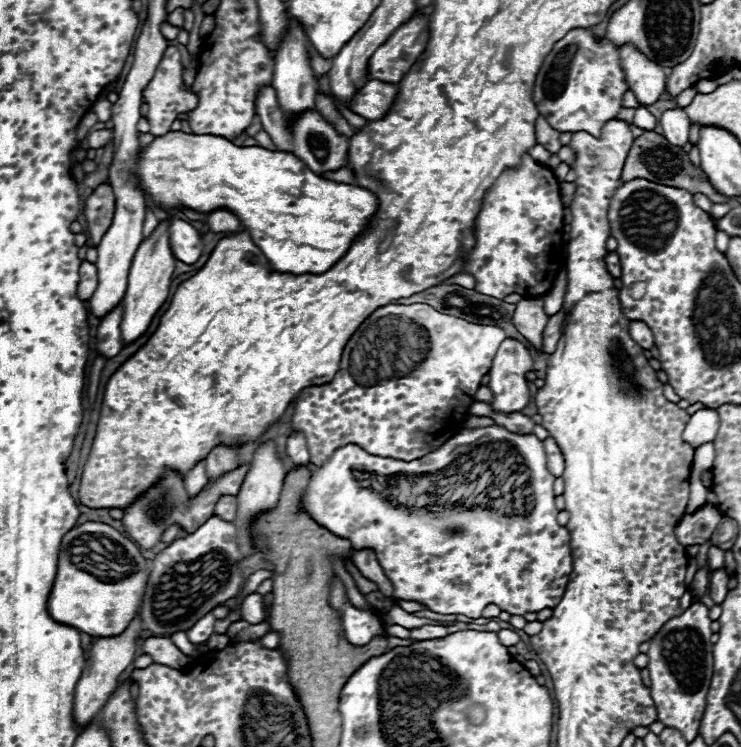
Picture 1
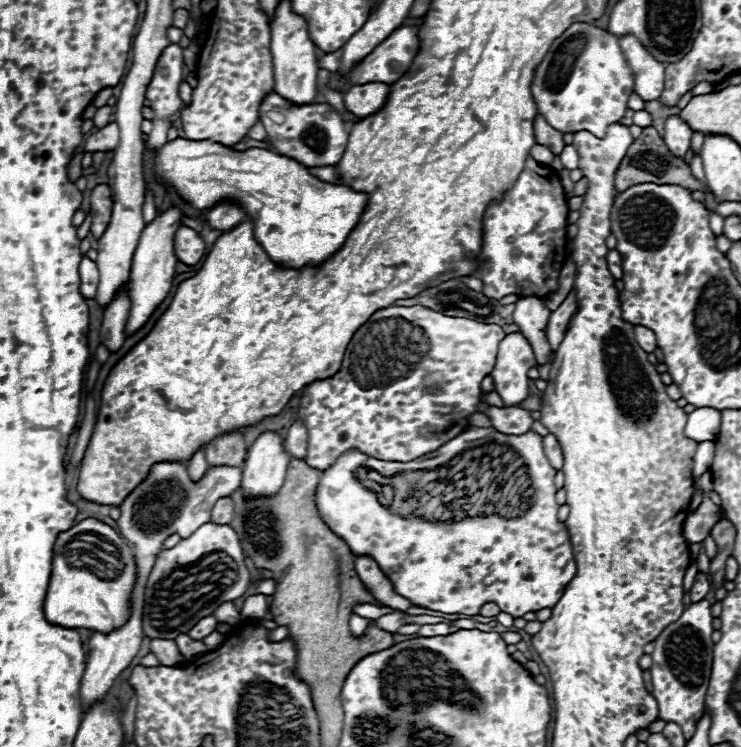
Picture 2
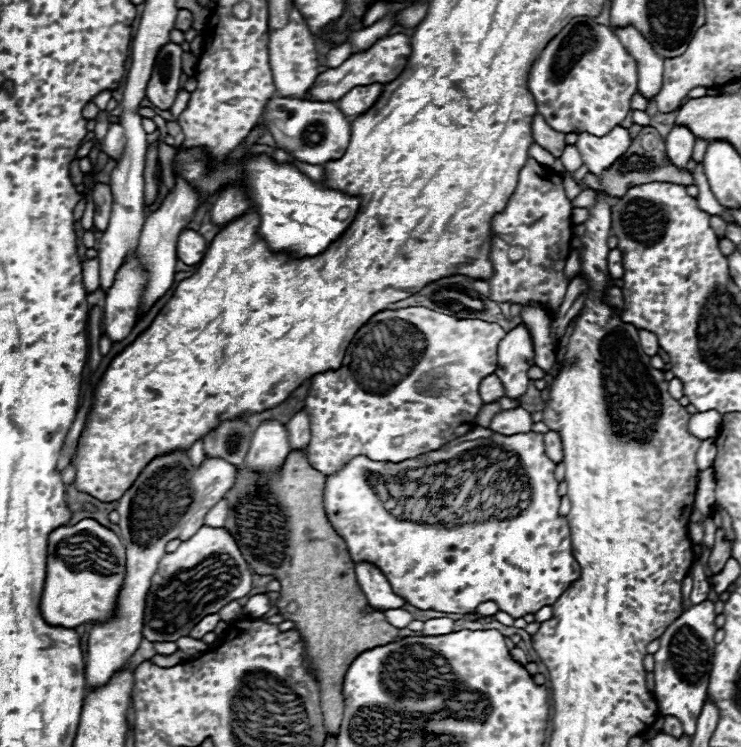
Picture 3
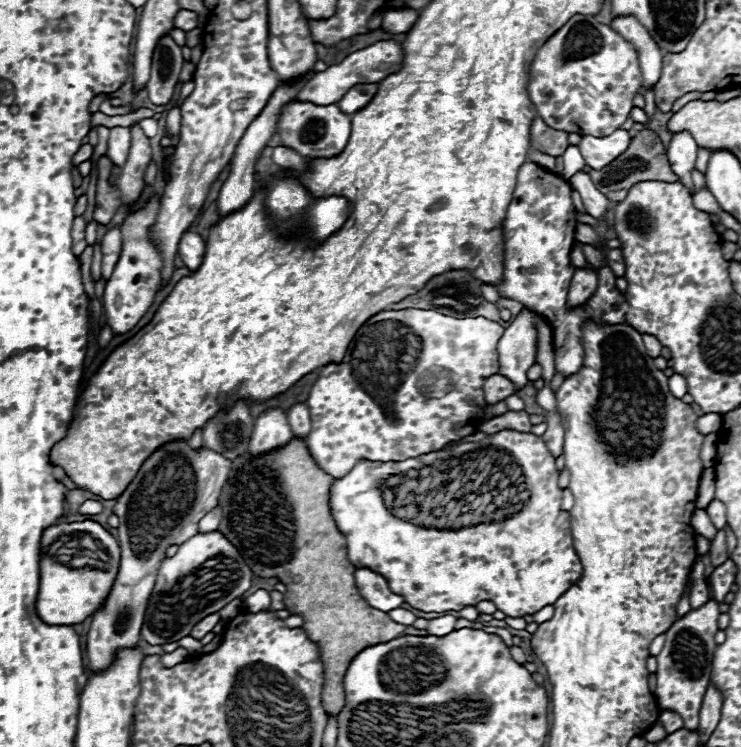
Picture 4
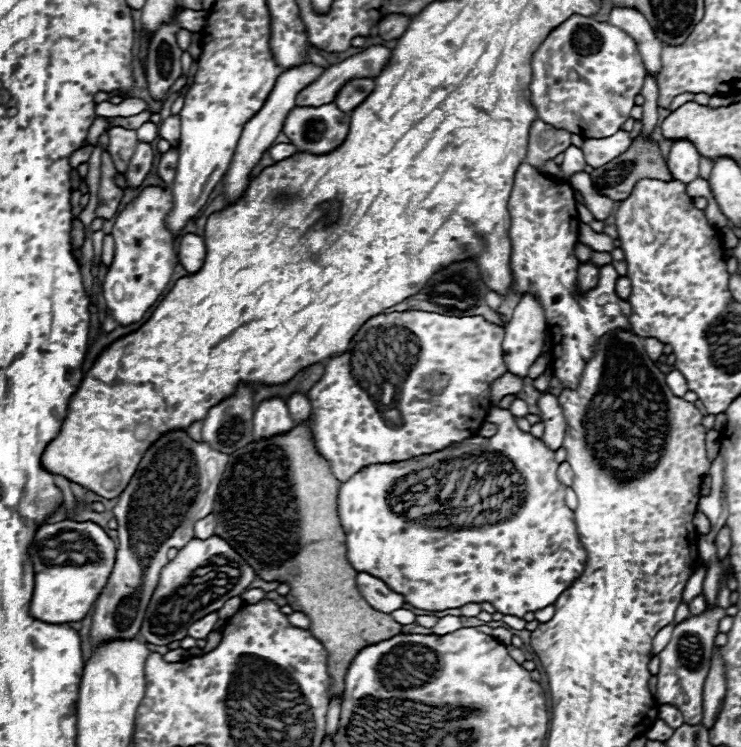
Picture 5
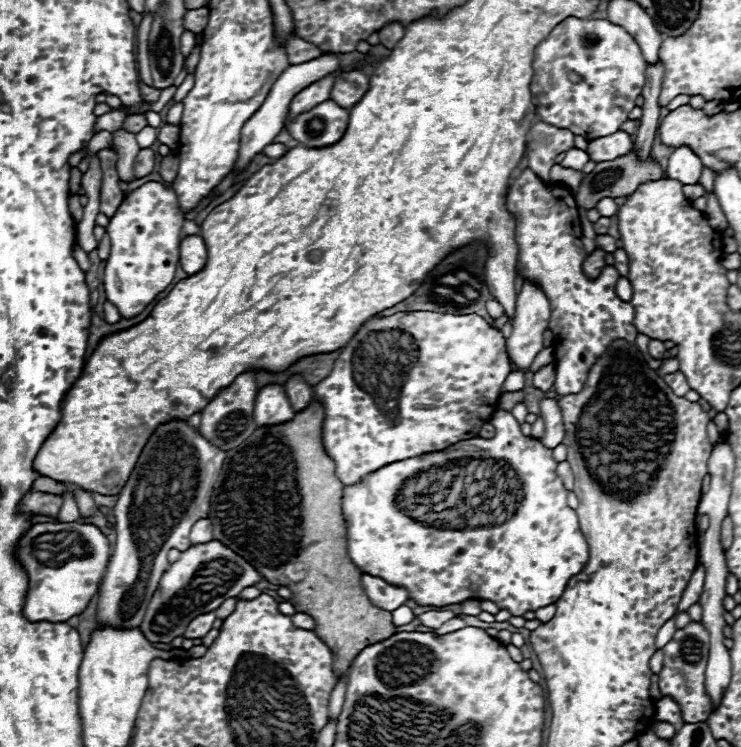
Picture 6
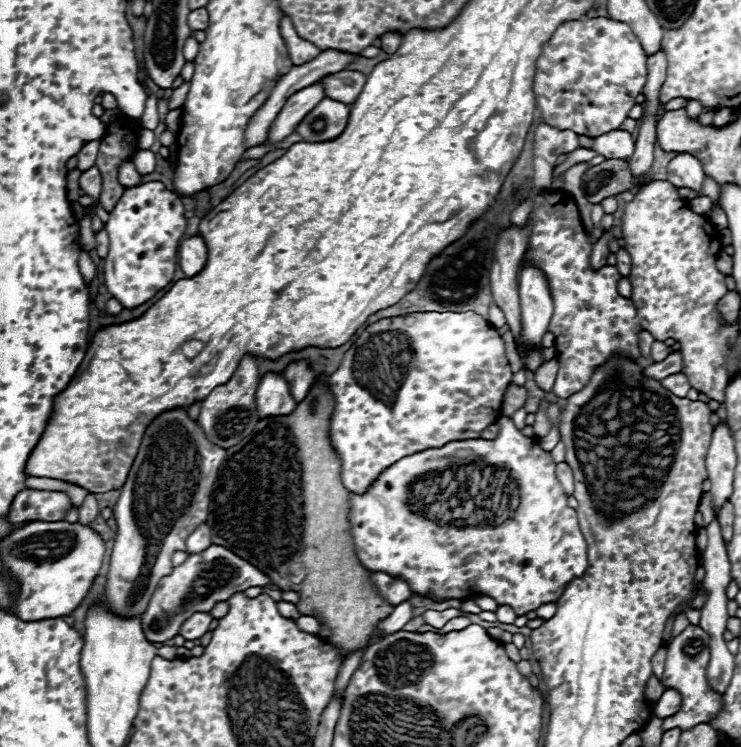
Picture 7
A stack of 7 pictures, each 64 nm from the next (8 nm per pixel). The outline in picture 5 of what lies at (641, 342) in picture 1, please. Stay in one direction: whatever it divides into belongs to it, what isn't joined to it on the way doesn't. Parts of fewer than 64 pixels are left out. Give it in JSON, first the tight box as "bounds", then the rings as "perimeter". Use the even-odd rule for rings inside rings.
{"bounds":[644,338,664,360],"perimeter":[[[644,338],[644,344],[646,344],[646,352],[652,360],[658,360],[662,354],[664,354],[664,344],[656,338]]]}

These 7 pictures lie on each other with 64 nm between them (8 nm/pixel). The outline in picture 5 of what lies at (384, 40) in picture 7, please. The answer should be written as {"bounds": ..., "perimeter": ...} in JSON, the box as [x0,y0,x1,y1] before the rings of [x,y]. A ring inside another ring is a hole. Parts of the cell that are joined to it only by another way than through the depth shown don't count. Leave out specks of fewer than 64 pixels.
{"bounds":[378,14,410,42],"perimeter":[[[390,14],[388,18],[384,18],[380,24],[378,24],[378,30],[380,30],[380,38],[390,42],[390,40],[396,40],[400,38],[406,28],[410,24],[410,18],[406,16],[400,16],[400,14]]]}

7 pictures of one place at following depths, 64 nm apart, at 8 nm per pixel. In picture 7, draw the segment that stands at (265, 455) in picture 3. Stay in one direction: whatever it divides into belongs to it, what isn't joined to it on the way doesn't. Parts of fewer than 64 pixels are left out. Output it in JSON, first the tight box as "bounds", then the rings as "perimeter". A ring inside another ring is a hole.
{"bounds":[256,372,296,418],"perimeter":[[[268,372],[260,378],[256,390],[256,406],[260,418],[290,414],[296,408],[296,402],[290,394],[290,386],[282,374]]]}

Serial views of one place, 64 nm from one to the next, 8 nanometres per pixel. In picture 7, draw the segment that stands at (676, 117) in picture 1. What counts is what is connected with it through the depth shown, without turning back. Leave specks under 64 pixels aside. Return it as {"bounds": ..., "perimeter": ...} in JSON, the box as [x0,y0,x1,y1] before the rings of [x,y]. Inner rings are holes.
{"bounds":[668,154,704,194],"perimeter":[[[678,154],[668,164],[668,182],[678,188],[690,188],[700,194],[704,182],[702,164],[690,154]]]}

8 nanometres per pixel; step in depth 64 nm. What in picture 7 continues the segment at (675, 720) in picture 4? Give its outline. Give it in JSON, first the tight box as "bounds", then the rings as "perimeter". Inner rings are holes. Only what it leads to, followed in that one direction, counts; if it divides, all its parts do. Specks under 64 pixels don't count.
{"bounds":[654,688,682,718],"perimeter":[[[666,688],[654,706],[654,716],[658,716],[658,718],[674,716],[680,710],[680,706],[682,706],[682,696],[678,694],[678,690]]]}

